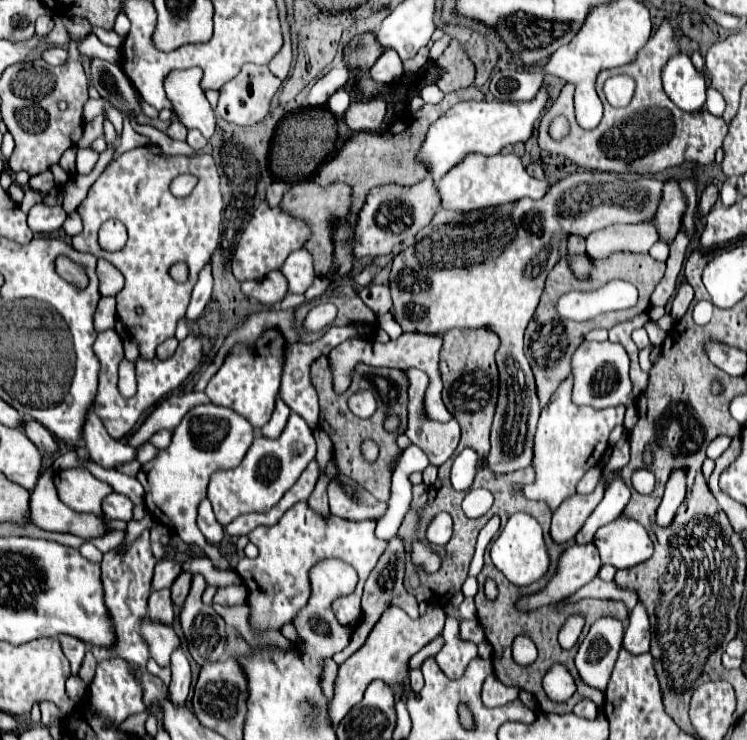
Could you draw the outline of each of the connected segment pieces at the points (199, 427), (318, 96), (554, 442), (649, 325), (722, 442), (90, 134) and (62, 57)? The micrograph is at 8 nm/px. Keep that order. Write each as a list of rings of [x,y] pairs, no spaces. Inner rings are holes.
[[[206,403],[190,409],[172,431],[172,443],[158,451],[152,461],[144,463],[136,475],[146,491],[146,507],[150,515],[174,531],[184,543],[206,547],[206,539],[196,525],[196,515],[200,501],[206,497],[208,481],[216,471],[226,471],[240,465],[252,445],[252,439],[254,429],[250,429],[250,423],[228,407]]]
[[[346,65],[330,69],[324,77],[320,77],[320,79],[312,85],[312,89],[310,89],[308,97],[306,97],[308,105],[310,105],[310,107],[322,107],[322,105],[326,105],[326,101],[328,101],[340,87],[346,85],[348,77],[350,77],[350,73],[348,73],[348,67],[346,67]]]
[[[570,377],[558,387],[550,403],[542,409],[536,435],[534,435],[534,457],[532,467],[536,473],[534,483],[524,487],[524,495],[530,501],[544,501],[550,511],[556,511],[562,501],[576,495],[576,485],[584,473],[596,467],[608,449],[608,435],[616,425],[622,425],[626,407],[594,411],[590,407],[578,407],[570,399],[572,381]]]
[[[649,319],[649,321],[645,324],[644,328],[647,331],[650,341],[655,346],[661,346],[668,335],[658,327],[655,321],[651,319]]]
[[[720,435],[720,437],[716,437],[710,445],[708,445],[708,457],[710,459],[718,459],[728,447],[730,447],[730,437],[726,437],[726,435]]]
[[[98,115],[98,117],[94,117],[90,123],[86,123],[86,127],[84,127],[84,137],[82,137],[82,141],[78,143],[78,147],[88,147],[94,139],[98,139],[98,137],[102,137],[102,133],[104,133],[104,117],[102,115]]]
[[[52,47],[42,53],[42,59],[50,65],[62,65],[66,61],[66,49],[64,47]]]

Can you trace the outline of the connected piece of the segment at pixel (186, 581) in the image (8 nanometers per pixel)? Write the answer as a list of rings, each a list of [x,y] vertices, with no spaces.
[[[180,573],[176,577],[176,581],[172,583],[170,591],[172,591],[172,603],[182,607],[184,605],[184,599],[188,597],[188,591],[190,591],[190,583],[192,583],[192,575],[190,573]]]

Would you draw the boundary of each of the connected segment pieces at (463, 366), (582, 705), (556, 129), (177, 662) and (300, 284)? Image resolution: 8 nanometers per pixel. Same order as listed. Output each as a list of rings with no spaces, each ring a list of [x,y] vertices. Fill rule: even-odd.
[[[476,329],[476,331],[446,331],[444,343],[440,351],[440,373],[444,381],[442,401],[450,413],[454,413],[454,419],[462,427],[462,439],[460,447],[456,451],[462,451],[464,447],[472,447],[480,459],[486,457],[486,448],[490,448],[490,421],[494,417],[494,405],[496,405],[496,381],[498,381],[498,369],[494,365],[494,349],[498,347],[498,339],[490,329]]]
[[[580,701],[572,713],[576,713],[578,717],[584,717],[584,719],[594,719],[598,715],[598,707],[592,703],[592,701]]]
[[[556,117],[556,119],[552,119],[552,123],[550,123],[550,137],[552,139],[562,139],[562,137],[566,137],[568,133],[570,133],[570,123],[568,123],[568,119],[566,117]]]
[[[180,647],[172,653],[170,669],[172,669],[172,683],[168,687],[168,693],[170,693],[170,701],[178,707],[178,705],[184,705],[190,691],[190,665]]]
[[[298,249],[290,253],[290,261],[282,265],[282,273],[288,279],[288,293],[304,294],[304,291],[314,281],[314,269],[312,269],[312,257],[306,249]]]

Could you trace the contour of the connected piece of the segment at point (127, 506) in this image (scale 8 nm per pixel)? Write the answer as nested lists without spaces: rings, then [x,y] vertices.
[[[110,493],[104,501],[104,515],[110,517],[110,519],[130,521],[132,519],[132,509],[134,509],[134,503],[122,493]]]

